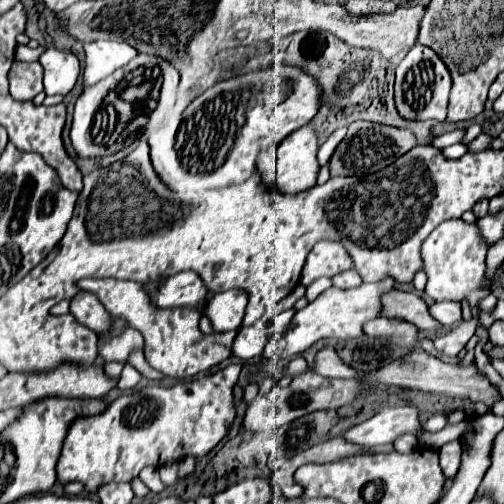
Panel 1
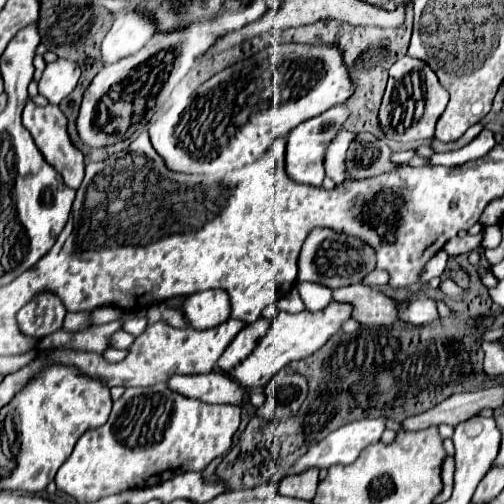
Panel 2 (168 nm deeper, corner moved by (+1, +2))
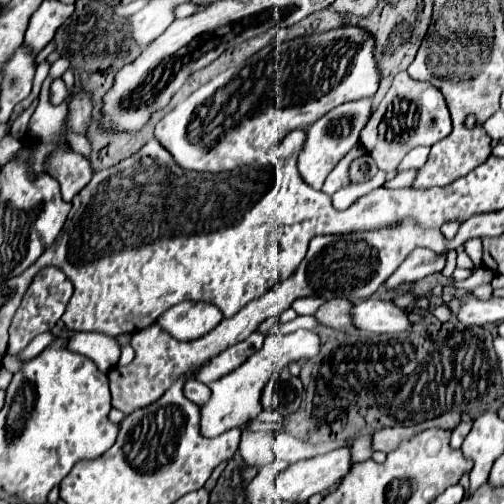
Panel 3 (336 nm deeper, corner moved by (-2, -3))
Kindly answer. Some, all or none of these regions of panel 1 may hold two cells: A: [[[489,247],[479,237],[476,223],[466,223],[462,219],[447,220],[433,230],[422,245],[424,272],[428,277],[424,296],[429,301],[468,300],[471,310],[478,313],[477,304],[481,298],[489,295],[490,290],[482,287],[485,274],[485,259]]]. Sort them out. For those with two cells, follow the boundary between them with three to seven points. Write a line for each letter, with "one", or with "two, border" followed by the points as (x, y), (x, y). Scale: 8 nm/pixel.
A: one

